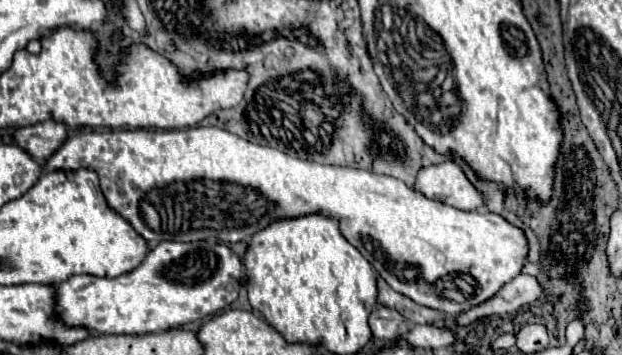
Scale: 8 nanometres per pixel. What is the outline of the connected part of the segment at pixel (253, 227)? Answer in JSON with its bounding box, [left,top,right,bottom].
[45,127,529,315]

